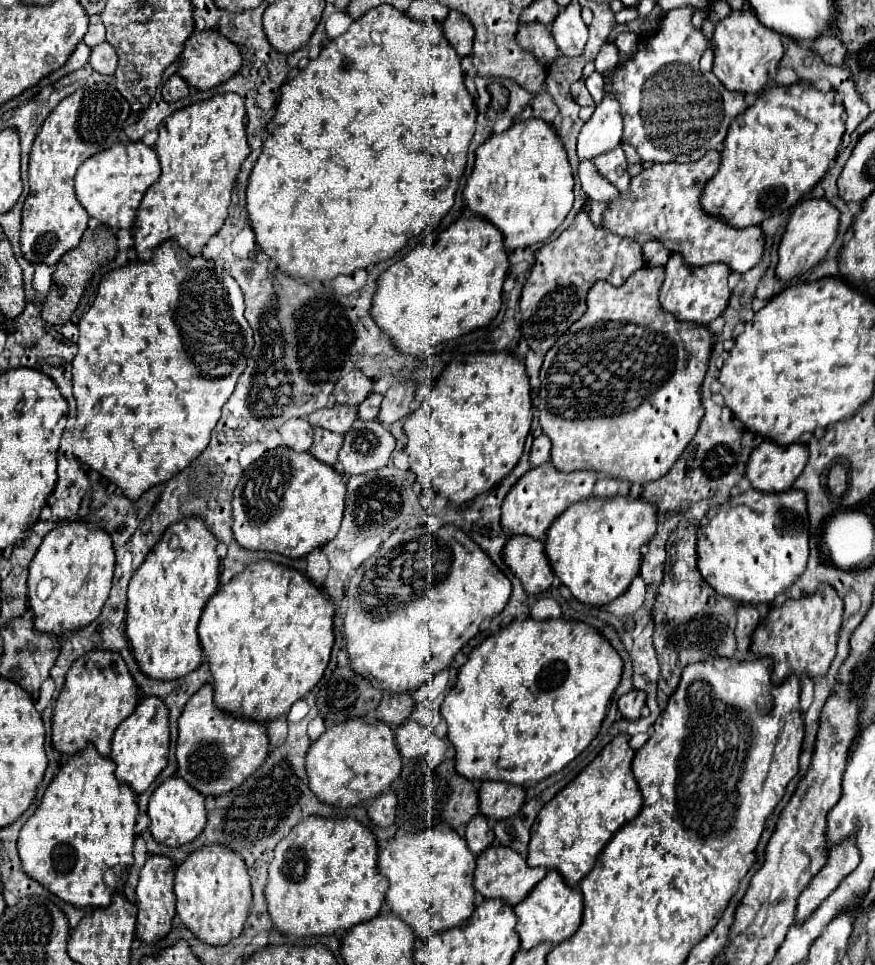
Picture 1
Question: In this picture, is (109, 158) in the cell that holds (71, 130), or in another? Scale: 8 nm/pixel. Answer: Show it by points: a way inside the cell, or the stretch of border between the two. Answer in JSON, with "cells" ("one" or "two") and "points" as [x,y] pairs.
{"cells":"two","points":[[91,218],[76,197],[76,173],[86,159],[125,140]]}

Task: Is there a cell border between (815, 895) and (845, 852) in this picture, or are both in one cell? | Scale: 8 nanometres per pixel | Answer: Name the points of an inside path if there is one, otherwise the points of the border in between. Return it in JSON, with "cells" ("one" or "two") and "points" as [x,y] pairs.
{"cells":"one","points":[[833,872]]}

